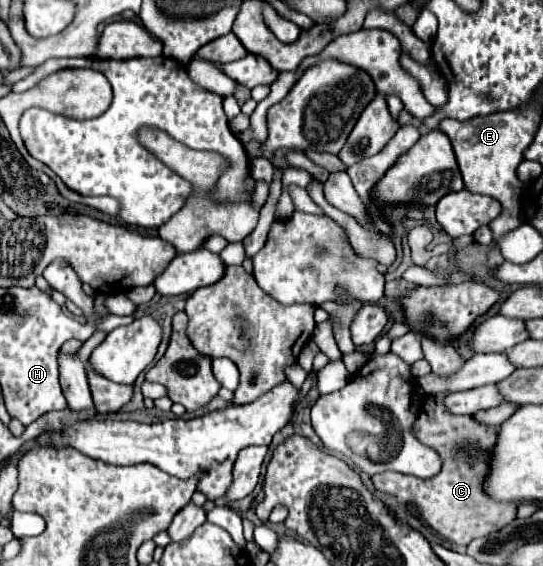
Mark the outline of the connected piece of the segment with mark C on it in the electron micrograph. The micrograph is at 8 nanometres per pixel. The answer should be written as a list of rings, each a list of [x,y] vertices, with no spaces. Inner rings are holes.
[[[446,394],[424,398],[416,420],[416,436],[420,442],[436,448],[442,458],[442,470],[430,480],[400,472],[382,472],[372,476],[374,486],[380,492],[396,496],[400,502],[416,504],[422,518],[446,540],[454,544],[470,544],[474,538],[486,536],[504,528],[516,518],[516,504],[494,502],[482,492],[482,482],[490,468],[490,450],[496,442],[496,428],[484,426],[470,416],[456,416],[446,412],[442,400]]]

